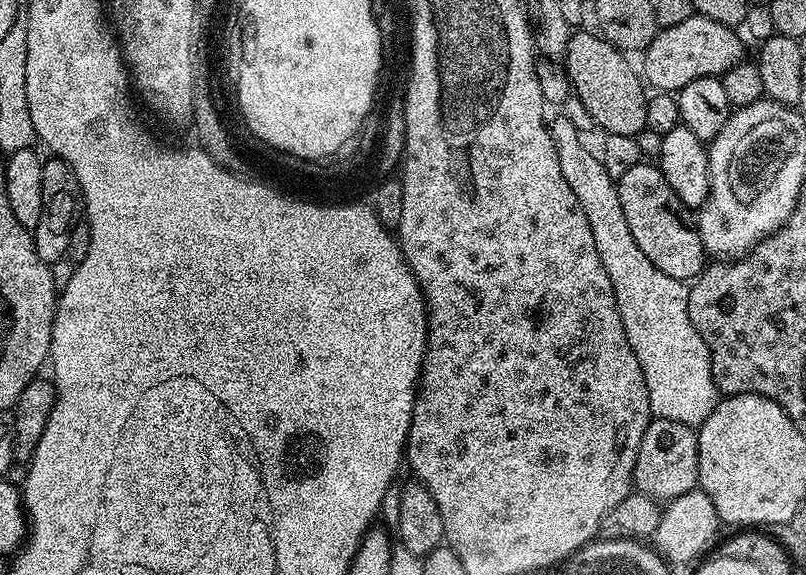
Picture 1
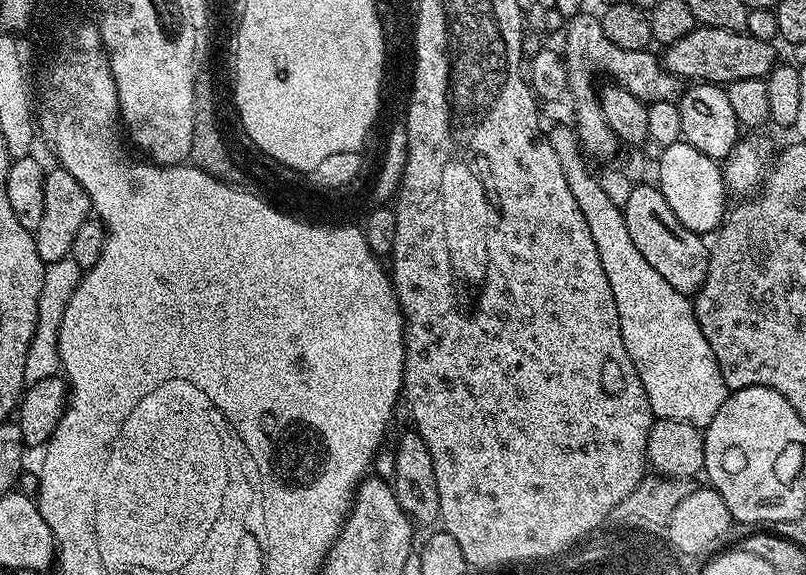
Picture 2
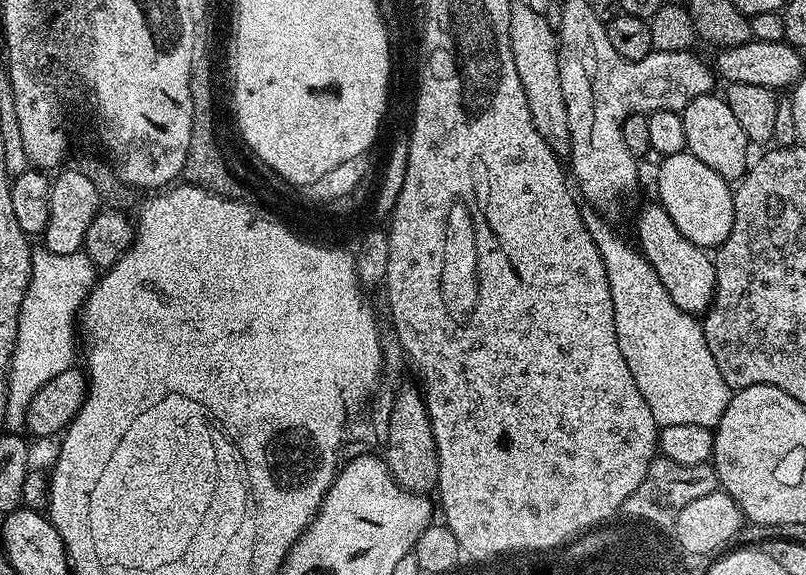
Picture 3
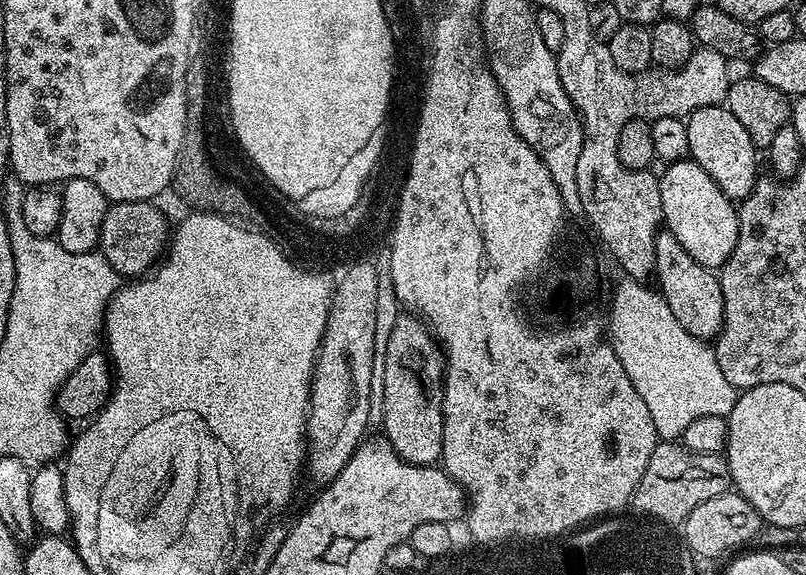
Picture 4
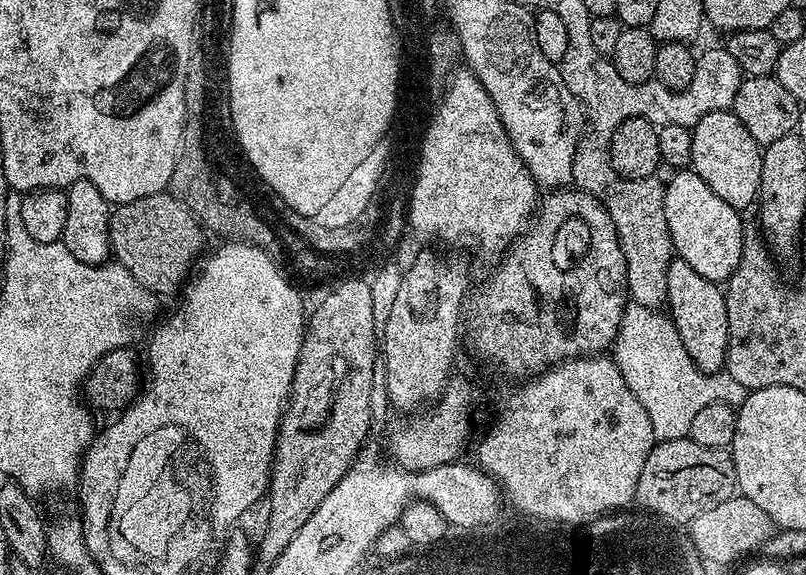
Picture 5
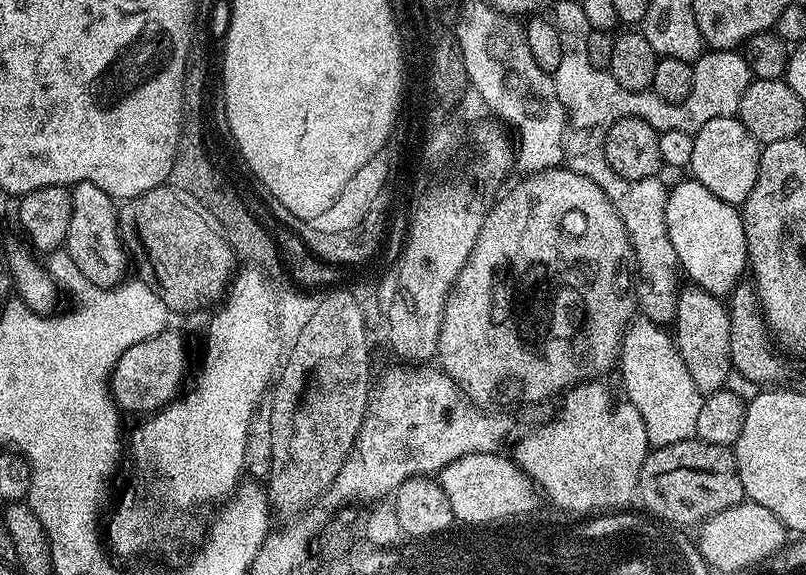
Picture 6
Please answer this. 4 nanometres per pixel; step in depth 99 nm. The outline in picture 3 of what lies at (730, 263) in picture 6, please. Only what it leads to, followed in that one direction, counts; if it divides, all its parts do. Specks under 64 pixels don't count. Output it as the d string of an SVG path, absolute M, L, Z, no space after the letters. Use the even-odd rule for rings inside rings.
M685 150L665 156L659 161L660 169L656 172L656 192L658 202L674 218L674 226L690 238L690 242L705 250L719 248L732 229L734 222L734 206L732 205L733 189L729 181L722 179L710 166L698 162L692 153Z

